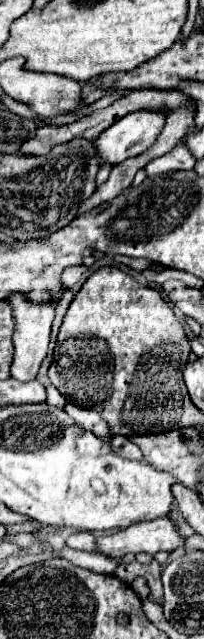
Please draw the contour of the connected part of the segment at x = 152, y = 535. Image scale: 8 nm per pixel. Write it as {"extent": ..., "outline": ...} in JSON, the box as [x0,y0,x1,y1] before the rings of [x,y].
{"extent":[96,516,184,558],"outline":[[[168,516],[150,522],[136,522],[134,526],[124,528],[112,536],[96,538],[96,550],[112,558],[122,558],[124,554],[138,554],[138,552],[148,554],[156,554],[160,550],[174,552],[182,544],[184,538],[176,532]]]}

